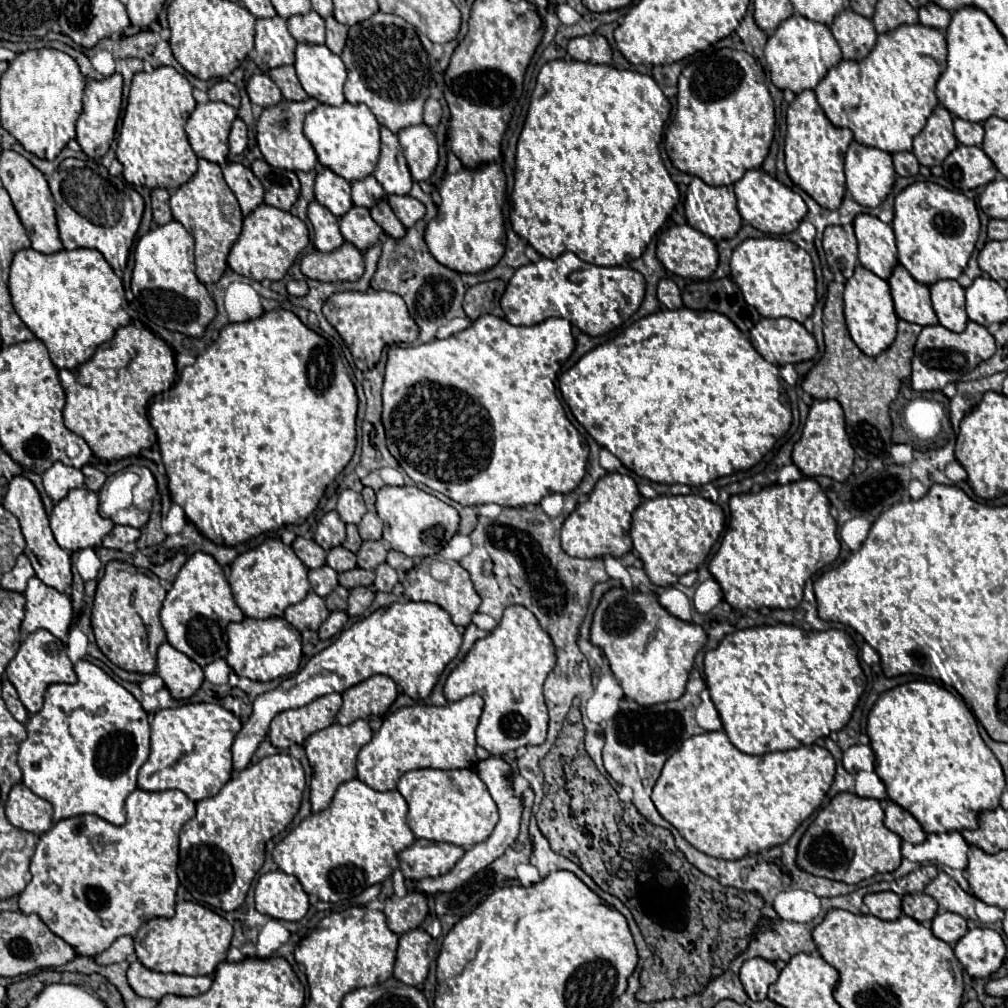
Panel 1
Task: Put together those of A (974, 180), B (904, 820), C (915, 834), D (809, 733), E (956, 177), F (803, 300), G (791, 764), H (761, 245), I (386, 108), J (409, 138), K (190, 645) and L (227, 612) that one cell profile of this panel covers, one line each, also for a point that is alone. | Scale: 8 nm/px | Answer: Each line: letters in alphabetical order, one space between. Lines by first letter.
A E
B C
D
F H
G
I
J
K L

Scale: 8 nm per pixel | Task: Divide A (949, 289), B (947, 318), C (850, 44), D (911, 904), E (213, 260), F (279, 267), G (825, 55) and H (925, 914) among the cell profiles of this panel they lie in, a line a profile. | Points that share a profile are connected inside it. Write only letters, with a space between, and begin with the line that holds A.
A B
C
D H
E
F
G

